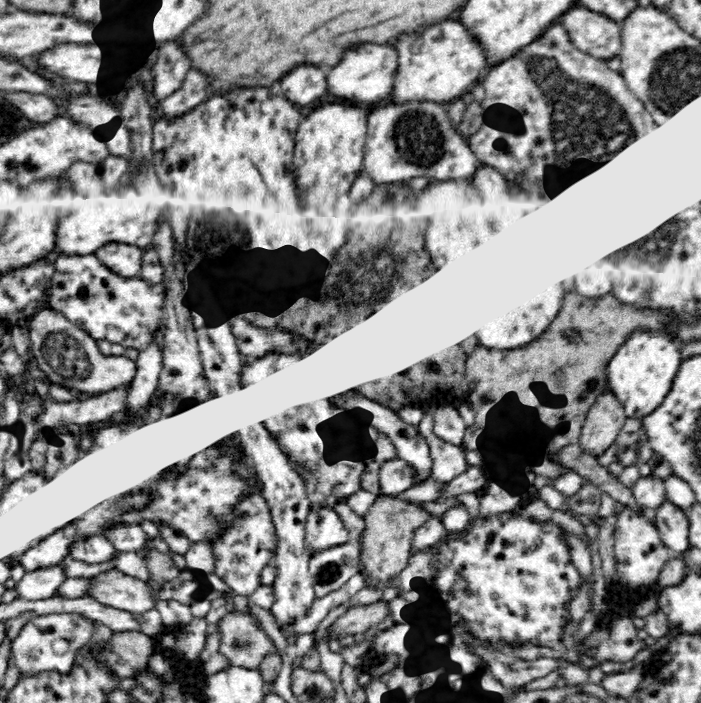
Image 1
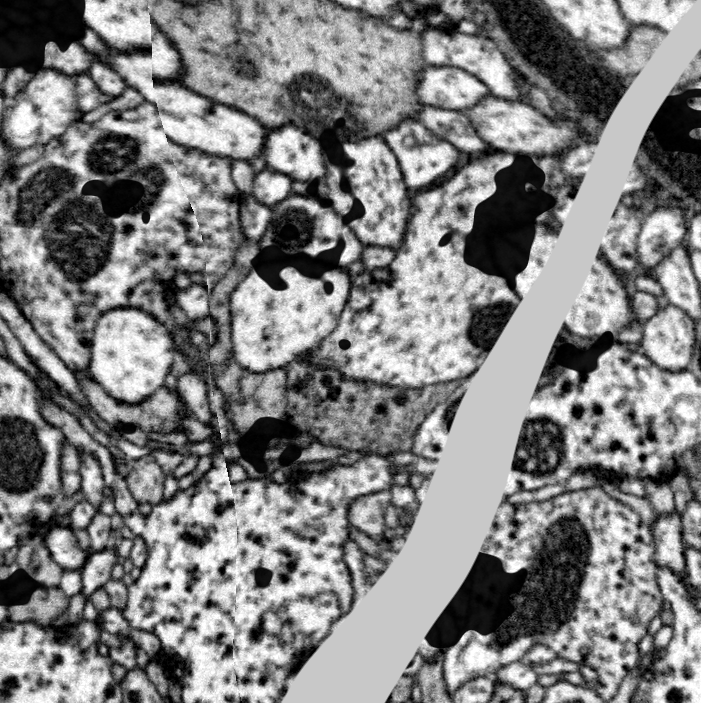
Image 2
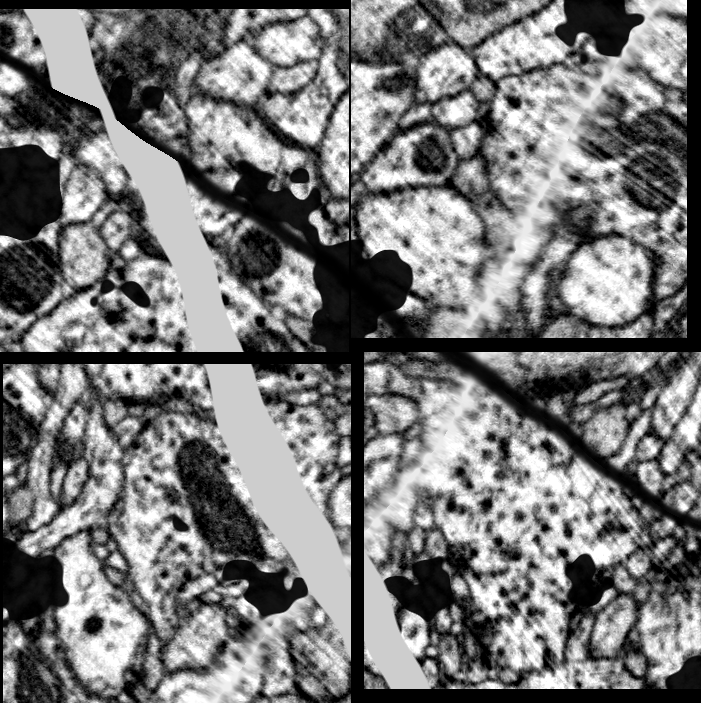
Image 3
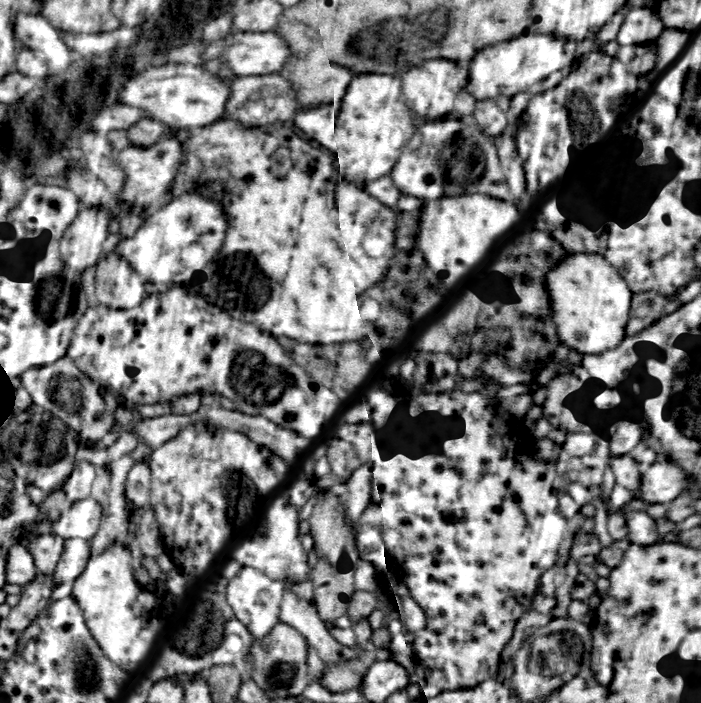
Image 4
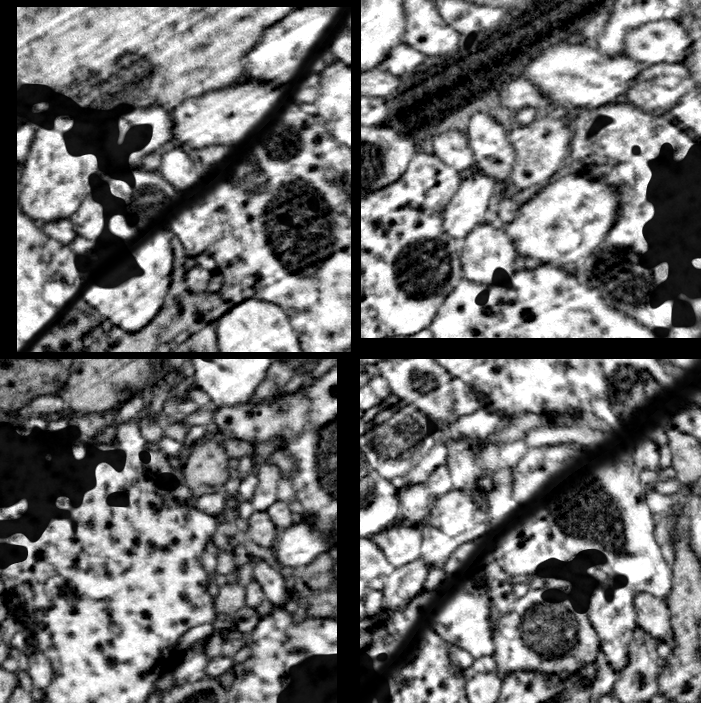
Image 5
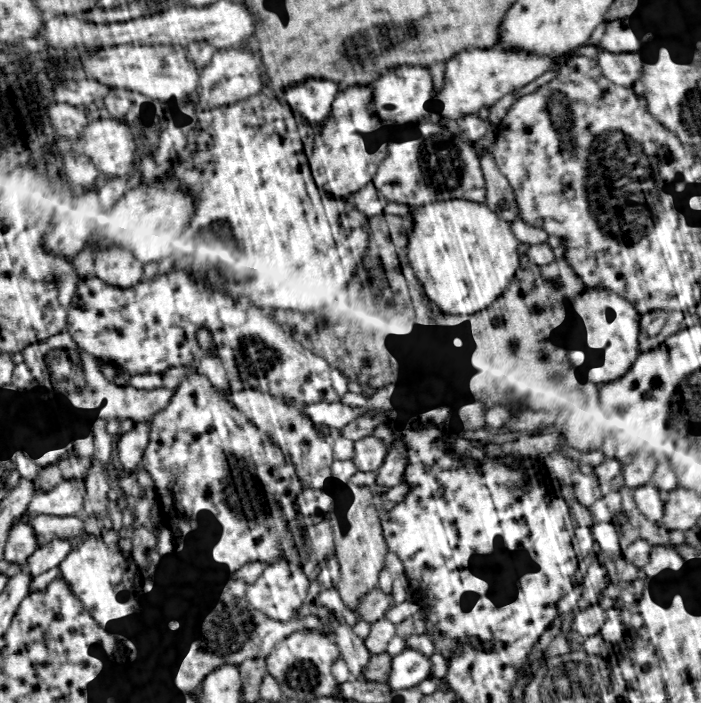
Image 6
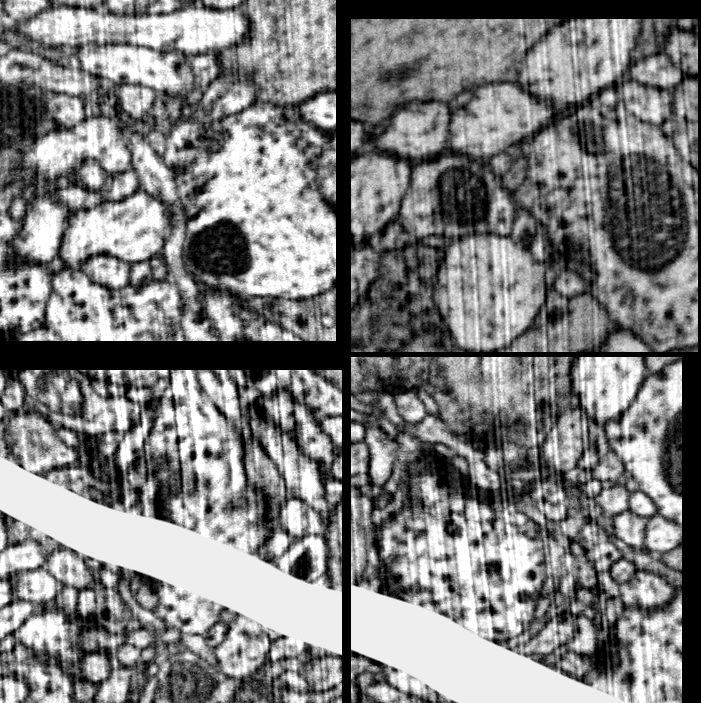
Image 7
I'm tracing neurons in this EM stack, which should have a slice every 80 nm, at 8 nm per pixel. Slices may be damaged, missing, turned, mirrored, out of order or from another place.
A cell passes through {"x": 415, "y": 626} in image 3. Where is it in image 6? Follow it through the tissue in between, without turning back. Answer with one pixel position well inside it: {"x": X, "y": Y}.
{"x": 410, "y": 667}

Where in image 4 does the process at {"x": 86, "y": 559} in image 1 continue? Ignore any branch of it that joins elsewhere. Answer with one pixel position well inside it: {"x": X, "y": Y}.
{"x": 48, "y": 550}

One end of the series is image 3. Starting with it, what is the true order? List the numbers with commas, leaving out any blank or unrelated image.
3, 2, 5, 4, 6, 7, 1

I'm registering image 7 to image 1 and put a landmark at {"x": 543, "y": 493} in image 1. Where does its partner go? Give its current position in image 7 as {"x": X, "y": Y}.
{"x": 506, "y": 493}

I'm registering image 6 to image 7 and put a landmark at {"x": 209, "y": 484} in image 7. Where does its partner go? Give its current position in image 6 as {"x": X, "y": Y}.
{"x": 216, "y": 476}

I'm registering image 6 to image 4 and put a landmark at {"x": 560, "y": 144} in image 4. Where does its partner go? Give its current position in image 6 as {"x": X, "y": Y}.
{"x": 539, "y": 147}

